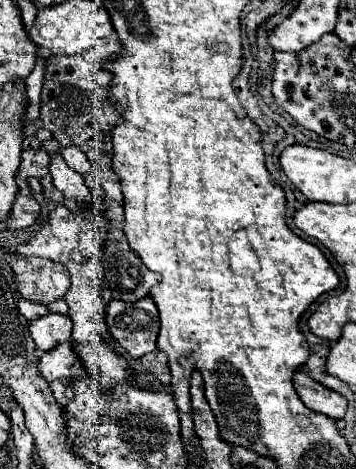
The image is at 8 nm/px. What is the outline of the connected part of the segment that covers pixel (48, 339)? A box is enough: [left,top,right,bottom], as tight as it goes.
[29,313,73,353]

